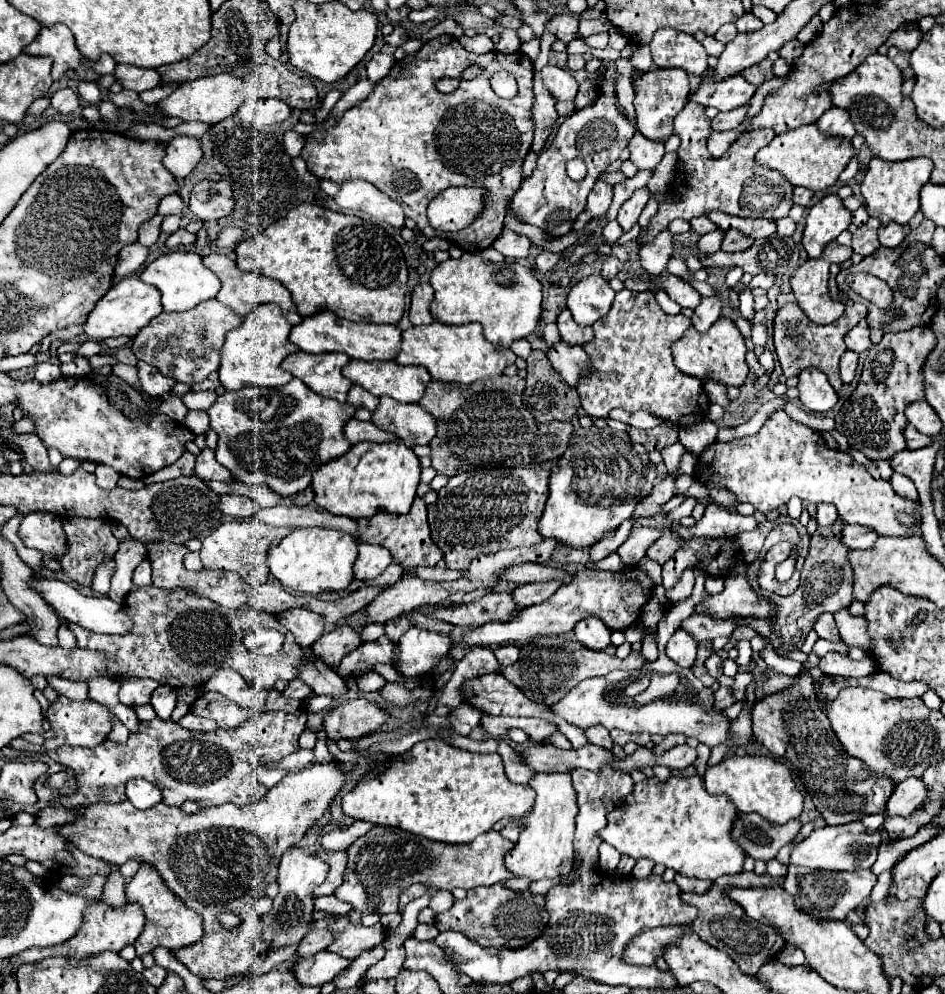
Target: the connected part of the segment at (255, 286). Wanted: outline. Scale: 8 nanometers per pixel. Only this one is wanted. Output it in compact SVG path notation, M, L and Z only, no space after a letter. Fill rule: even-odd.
M211 253L211 255L203 257L203 263L221 279L221 289L219 289L219 293L217 293L217 299L219 299L221 303L225 303L227 307L231 307L237 315L245 317L245 315L247 315L255 305L259 305L259 303L277 303L277 305L281 307L285 319L287 319L291 325L301 323L303 317L297 313L297 309L295 309L295 305L293 305L293 301L291 301L291 293L289 293L279 281L269 279L269 277L261 275L261 273L241 271L241 269L235 265L235 261L231 261L227 255Z

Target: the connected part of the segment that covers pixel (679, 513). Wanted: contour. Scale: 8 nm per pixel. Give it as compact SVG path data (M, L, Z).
M687 497L675 511L671 511L667 517L669 517L669 521L679 521L679 519L683 519L683 517L691 517L691 513L693 513L693 509L695 509L695 505L697 505L699 501L697 499L691 499L691 497Z

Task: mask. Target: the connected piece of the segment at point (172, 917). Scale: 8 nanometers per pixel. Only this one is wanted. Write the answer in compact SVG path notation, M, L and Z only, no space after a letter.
M141 863L135 877L127 883L125 893L127 893L127 901L137 901L143 907L145 917L147 917L143 933L133 943L135 951L137 951L137 957L141 957L145 953L151 953L155 947L167 947L169 951L177 951L177 949L193 945L193 943L197 943L201 939L201 935L203 935L201 916L195 911L189 911L179 901L179 897L157 875L157 869L151 867L149 863Z

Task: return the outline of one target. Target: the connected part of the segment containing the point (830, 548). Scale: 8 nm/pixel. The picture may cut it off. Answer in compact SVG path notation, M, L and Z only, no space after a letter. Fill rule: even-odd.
M839 525L833 527L817 527L811 535L809 553L801 571L801 585L789 597L775 597L769 595L769 601L777 605L771 625L771 645L777 655L787 655L789 651L801 649L807 633L813 629L817 617L821 613L835 613L851 605L851 591L853 591L853 569L847 561L847 549L837 541L837 533L841 531Z

